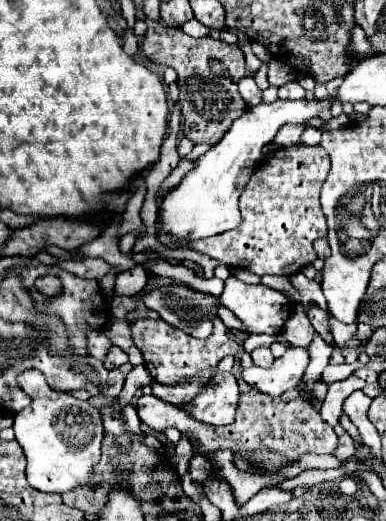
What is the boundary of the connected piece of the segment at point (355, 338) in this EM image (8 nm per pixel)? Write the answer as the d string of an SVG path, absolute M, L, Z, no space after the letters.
M355 332L355 334L351 336L351 340L347 340L343 346L333 344L333 348L335 348L335 350L363 350L365 344L367 344L367 340L363 340L363 338Z

